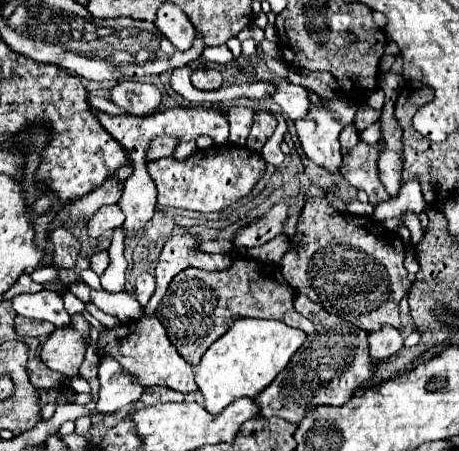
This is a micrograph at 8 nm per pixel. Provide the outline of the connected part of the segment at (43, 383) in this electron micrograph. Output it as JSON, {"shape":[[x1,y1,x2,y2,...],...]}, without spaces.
{"shape":[[25,337,23,339,29,345,29,379,35,389,55,389,65,383,65,377,59,375,57,371,51,371,45,367,45,363,39,359,39,339,35,337]]}

